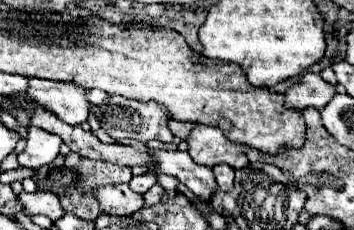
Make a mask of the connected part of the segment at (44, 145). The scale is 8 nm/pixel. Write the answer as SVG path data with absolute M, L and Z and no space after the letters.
M28 127L28 137L26 137L26 147L18 155L18 163L22 167L32 167L38 169L46 163L52 163L58 157L58 149L62 145L62 139L36 127Z

